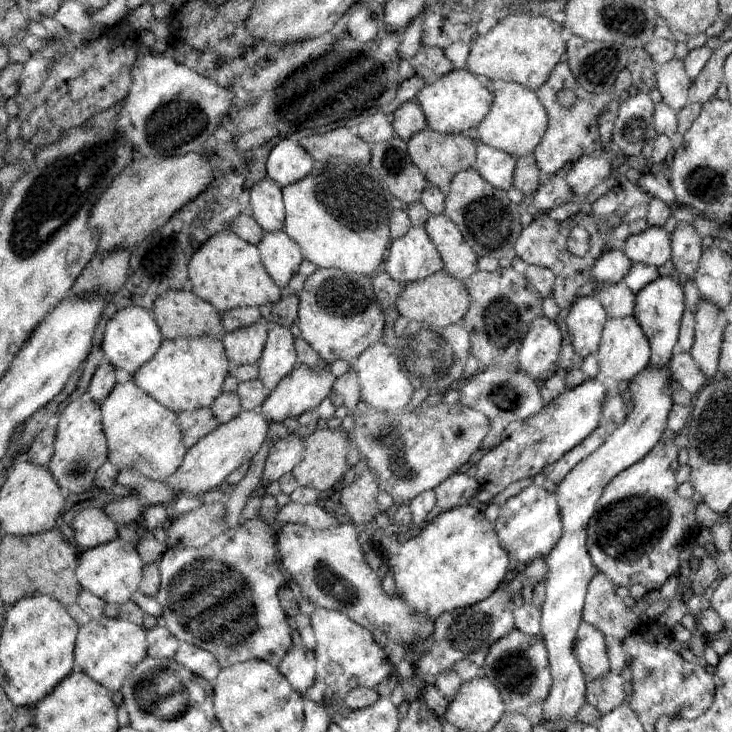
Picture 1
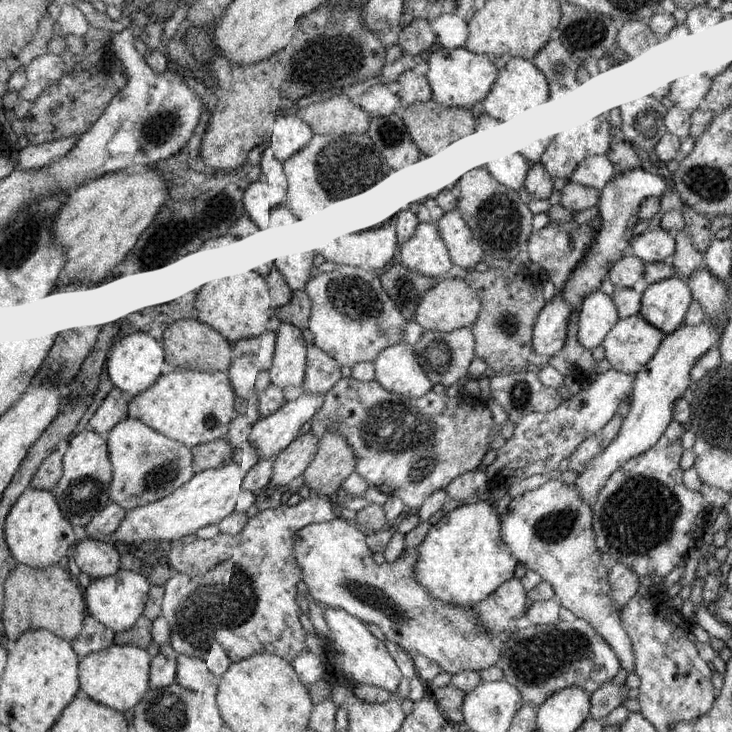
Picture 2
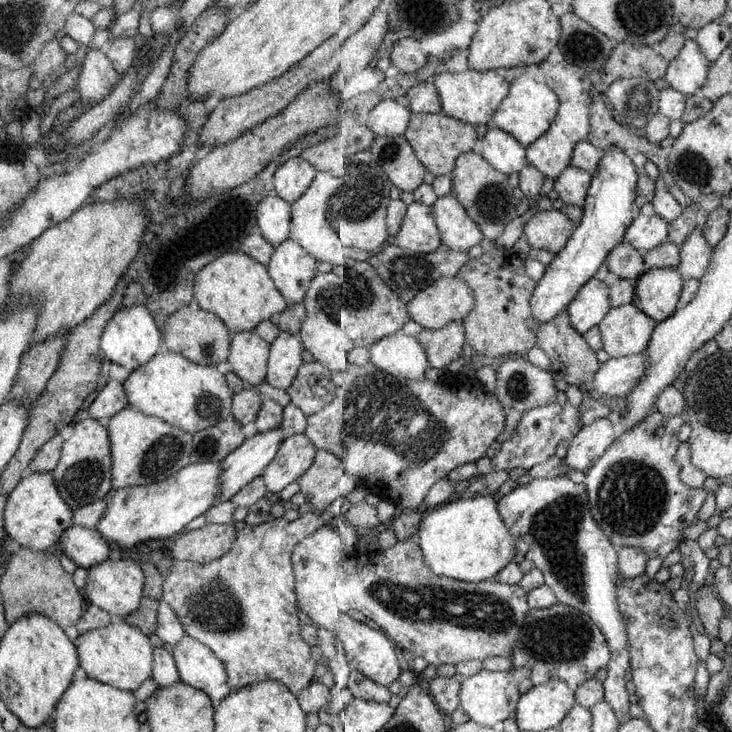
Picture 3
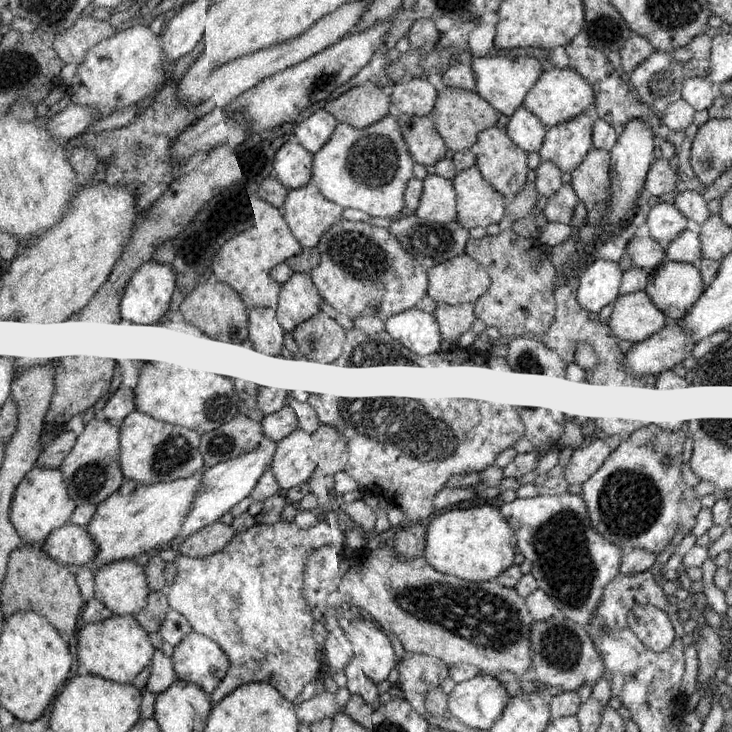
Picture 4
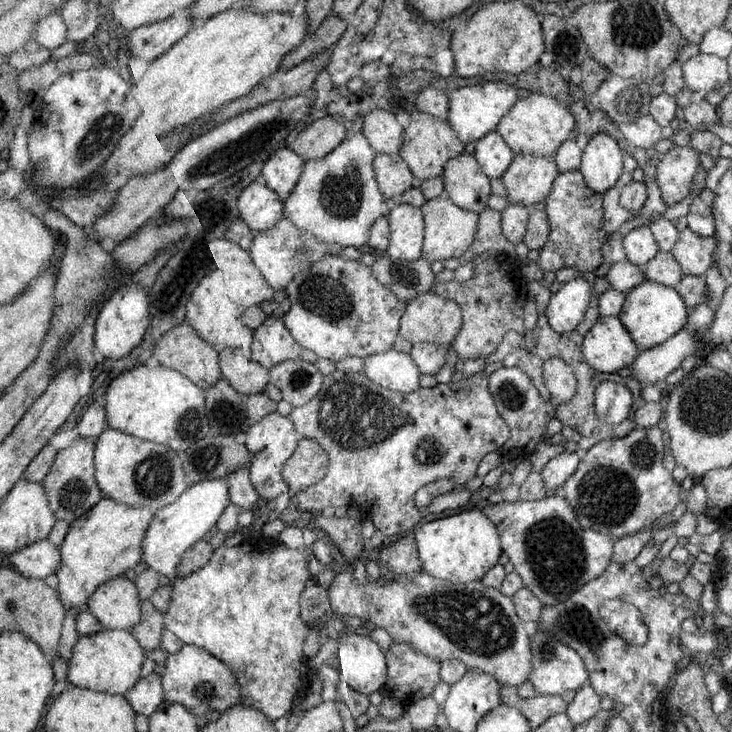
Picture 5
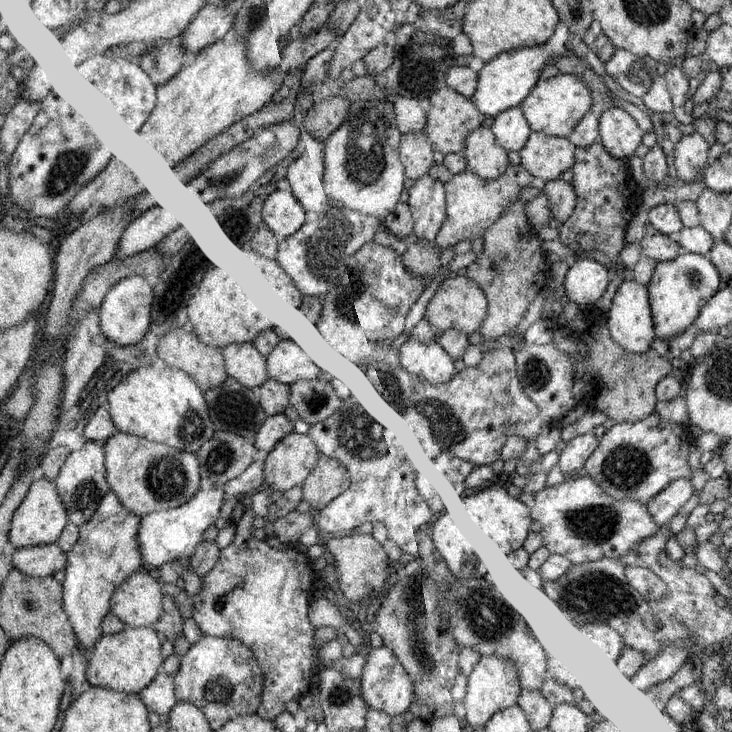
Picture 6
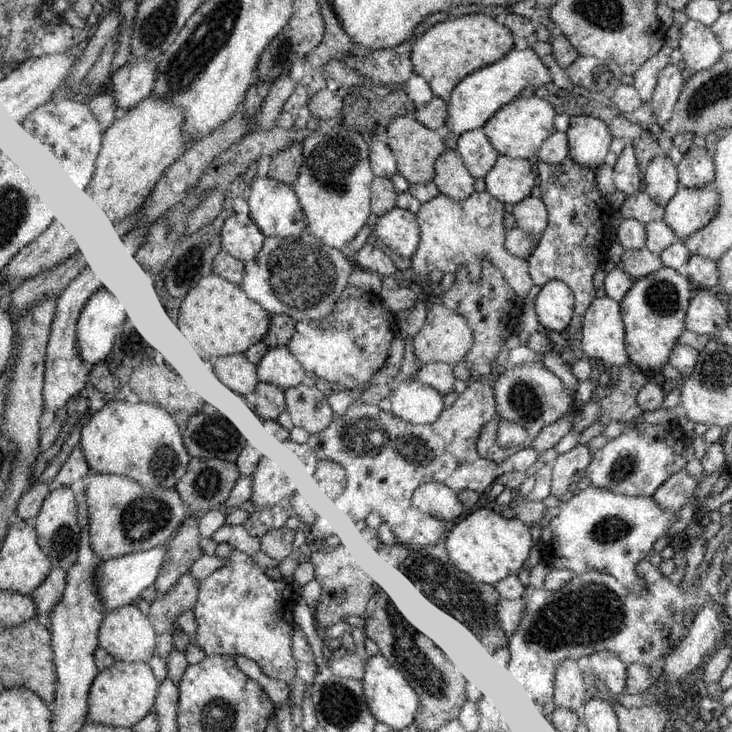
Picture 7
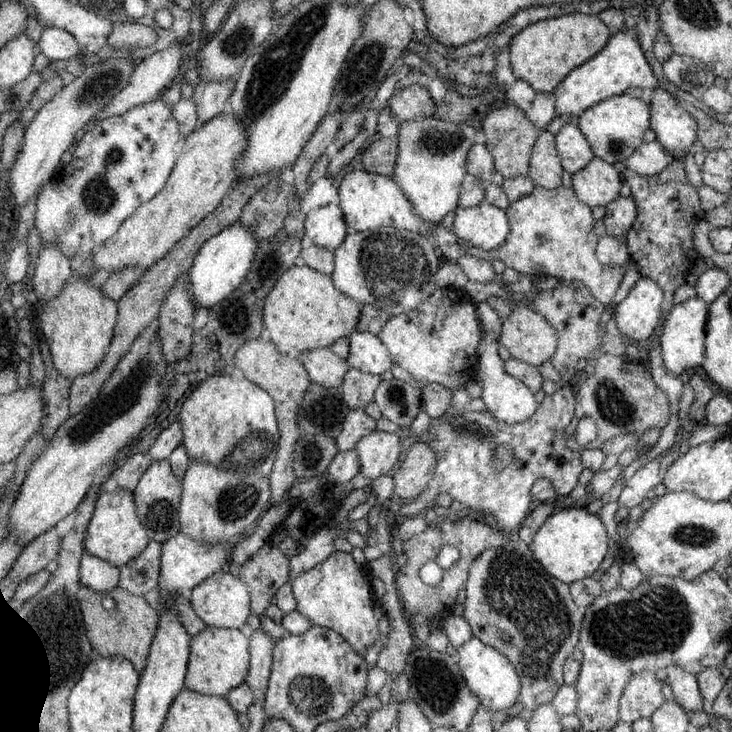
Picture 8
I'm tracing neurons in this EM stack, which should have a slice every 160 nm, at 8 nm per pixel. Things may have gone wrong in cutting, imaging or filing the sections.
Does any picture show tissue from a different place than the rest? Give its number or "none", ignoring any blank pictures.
none

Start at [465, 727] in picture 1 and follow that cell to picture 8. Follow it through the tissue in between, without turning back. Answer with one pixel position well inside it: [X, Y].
[692, 625]

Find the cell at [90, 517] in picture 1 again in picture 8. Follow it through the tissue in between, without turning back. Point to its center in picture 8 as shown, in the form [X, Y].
[98, 574]

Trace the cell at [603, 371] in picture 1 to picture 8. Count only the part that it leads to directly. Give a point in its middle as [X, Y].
[682, 346]

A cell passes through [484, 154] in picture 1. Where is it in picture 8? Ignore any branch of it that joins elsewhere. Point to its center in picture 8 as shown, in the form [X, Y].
[572, 146]

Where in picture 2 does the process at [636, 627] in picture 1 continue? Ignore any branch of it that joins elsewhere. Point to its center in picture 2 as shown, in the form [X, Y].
[624, 584]

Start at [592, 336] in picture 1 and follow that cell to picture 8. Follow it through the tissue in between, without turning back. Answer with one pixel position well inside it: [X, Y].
[636, 317]

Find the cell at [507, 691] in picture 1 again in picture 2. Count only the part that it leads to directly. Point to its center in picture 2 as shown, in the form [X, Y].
[541, 661]

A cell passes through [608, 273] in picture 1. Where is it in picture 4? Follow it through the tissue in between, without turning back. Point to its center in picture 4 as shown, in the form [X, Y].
[646, 253]

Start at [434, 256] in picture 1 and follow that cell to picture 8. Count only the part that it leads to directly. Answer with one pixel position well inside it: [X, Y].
[486, 228]

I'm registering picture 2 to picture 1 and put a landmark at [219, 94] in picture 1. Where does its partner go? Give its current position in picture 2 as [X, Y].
[211, 92]

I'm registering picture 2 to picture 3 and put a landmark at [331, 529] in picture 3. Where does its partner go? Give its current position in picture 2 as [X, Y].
[338, 518]

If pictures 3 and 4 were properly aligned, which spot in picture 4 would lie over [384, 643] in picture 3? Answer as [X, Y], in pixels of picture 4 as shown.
[373, 640]

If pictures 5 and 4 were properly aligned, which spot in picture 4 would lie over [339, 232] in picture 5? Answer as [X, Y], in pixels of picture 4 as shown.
[371, 193]

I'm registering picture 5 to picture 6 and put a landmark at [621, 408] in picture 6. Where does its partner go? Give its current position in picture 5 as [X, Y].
[600, 430]

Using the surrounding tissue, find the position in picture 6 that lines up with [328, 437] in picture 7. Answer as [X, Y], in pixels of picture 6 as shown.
[338, 431]

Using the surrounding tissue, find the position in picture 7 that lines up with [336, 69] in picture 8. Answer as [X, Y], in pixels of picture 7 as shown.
[241, 77]

